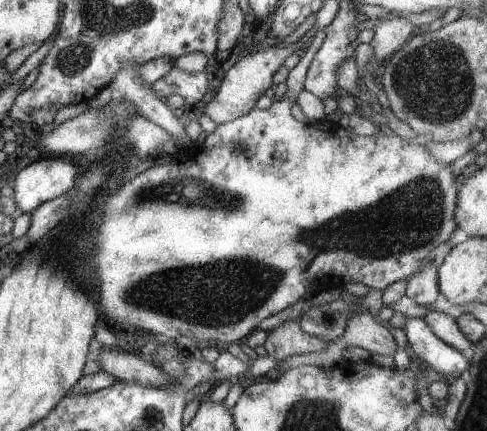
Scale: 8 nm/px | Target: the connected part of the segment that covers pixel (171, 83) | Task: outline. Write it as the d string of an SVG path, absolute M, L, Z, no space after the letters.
M173 67L163 78L156 80L151 88L159 98L179 94L185 100L194 103L205 96L208 89L208 78L203 71L188 73Z

